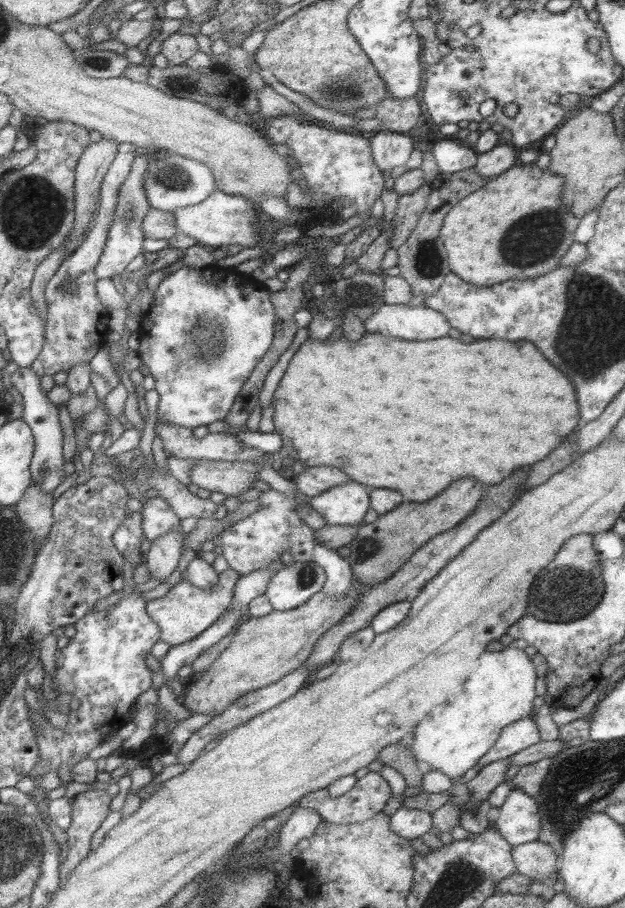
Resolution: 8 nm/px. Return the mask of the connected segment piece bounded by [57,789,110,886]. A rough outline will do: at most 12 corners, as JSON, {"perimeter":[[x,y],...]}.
{"perimeter":[[109,795],[71,799],[69,850],[57,866],[59,886],[88,855],[89,840],[109,814]]}

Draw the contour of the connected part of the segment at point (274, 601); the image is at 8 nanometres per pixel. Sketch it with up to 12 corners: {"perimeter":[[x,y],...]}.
{"perimeter":[[283,565],[264,595],[275,611],[297,608],[322,590],[323,567]]}

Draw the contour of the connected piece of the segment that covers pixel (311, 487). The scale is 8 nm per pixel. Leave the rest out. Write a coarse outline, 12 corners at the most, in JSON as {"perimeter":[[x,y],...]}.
{"perimeter":[[307,467],[291,475],[298,492],[317,496],[351,482],[337,468]]}

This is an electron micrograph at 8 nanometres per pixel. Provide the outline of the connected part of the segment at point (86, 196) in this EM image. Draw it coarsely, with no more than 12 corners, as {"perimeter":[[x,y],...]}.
{"perimeter":[[90,142],[74,168],[73,227],[65,258],[91,221],[118,142]]}

